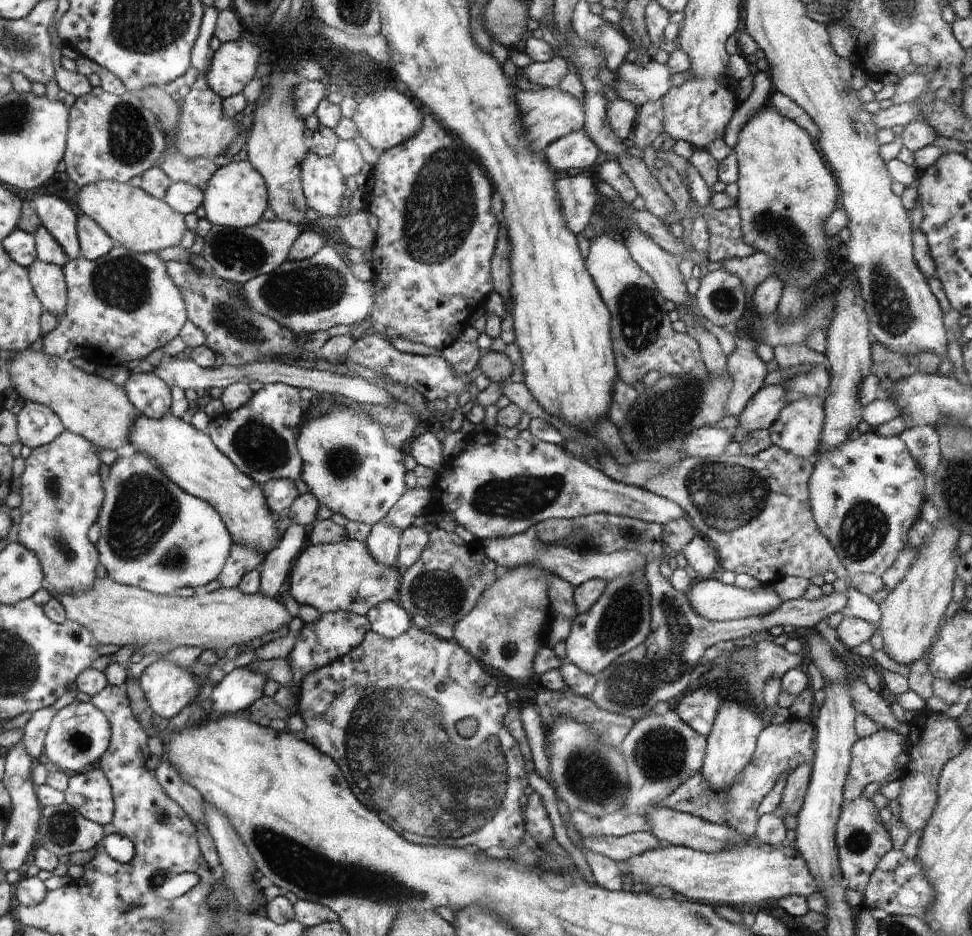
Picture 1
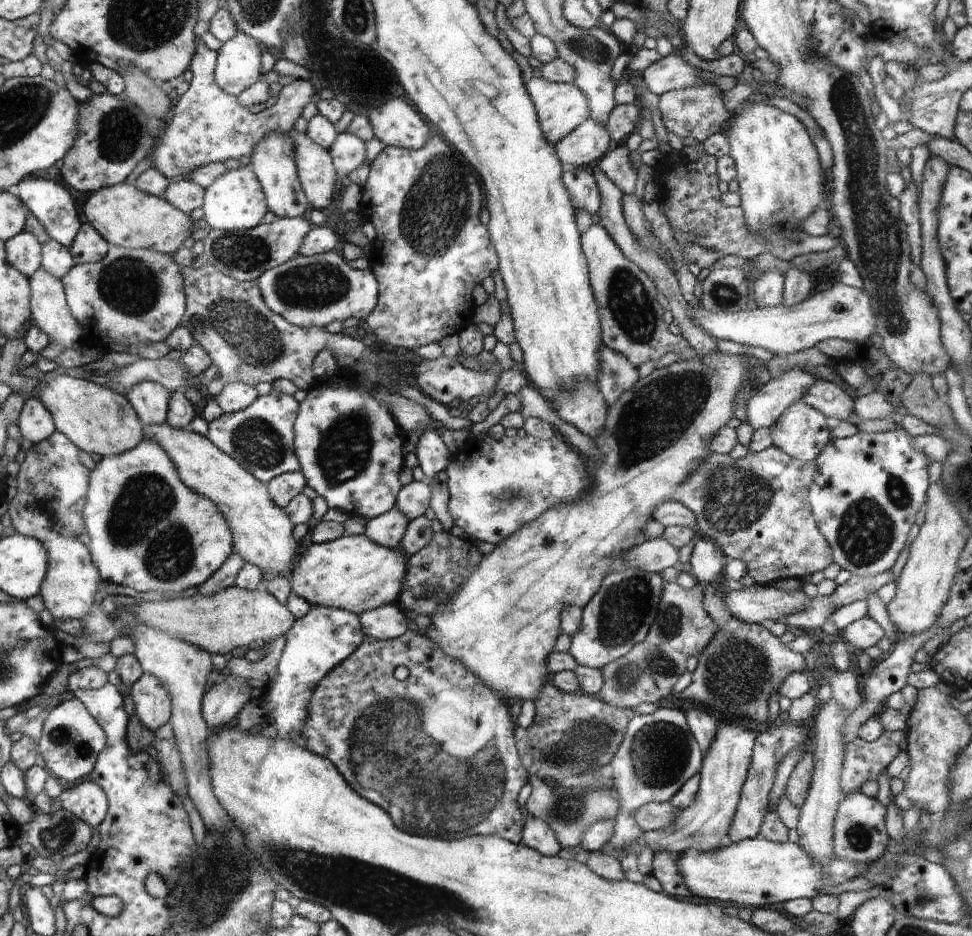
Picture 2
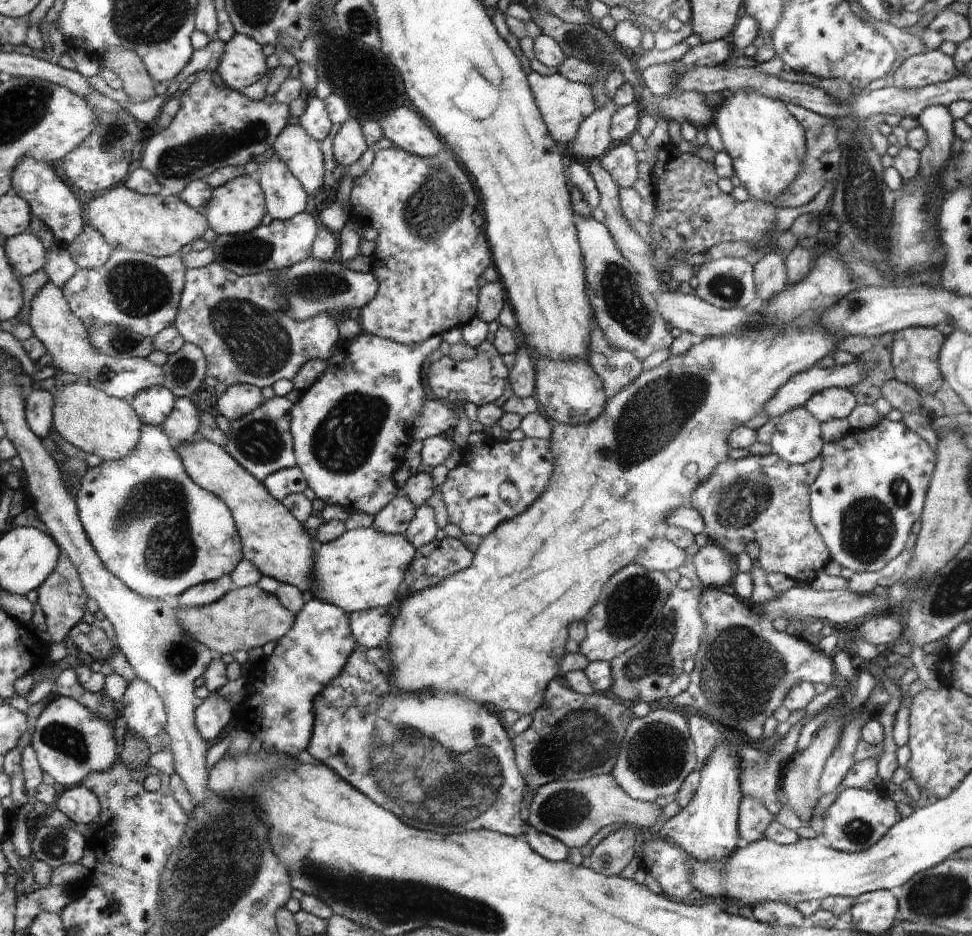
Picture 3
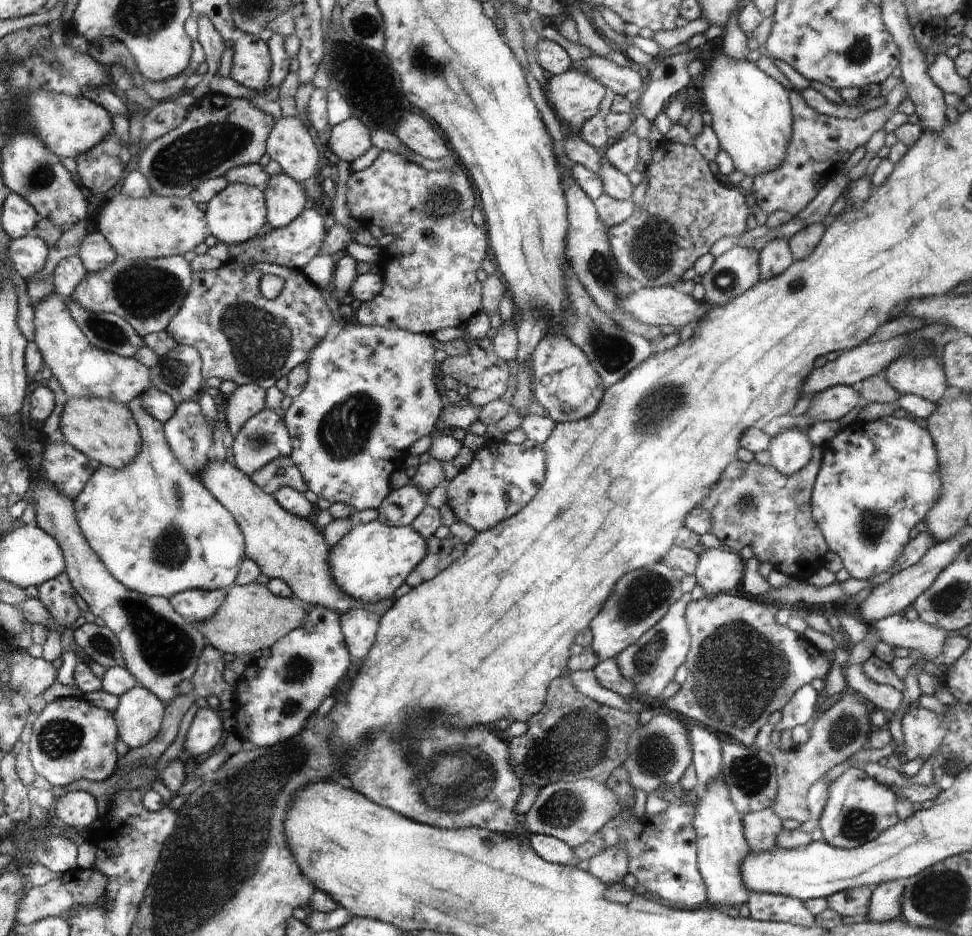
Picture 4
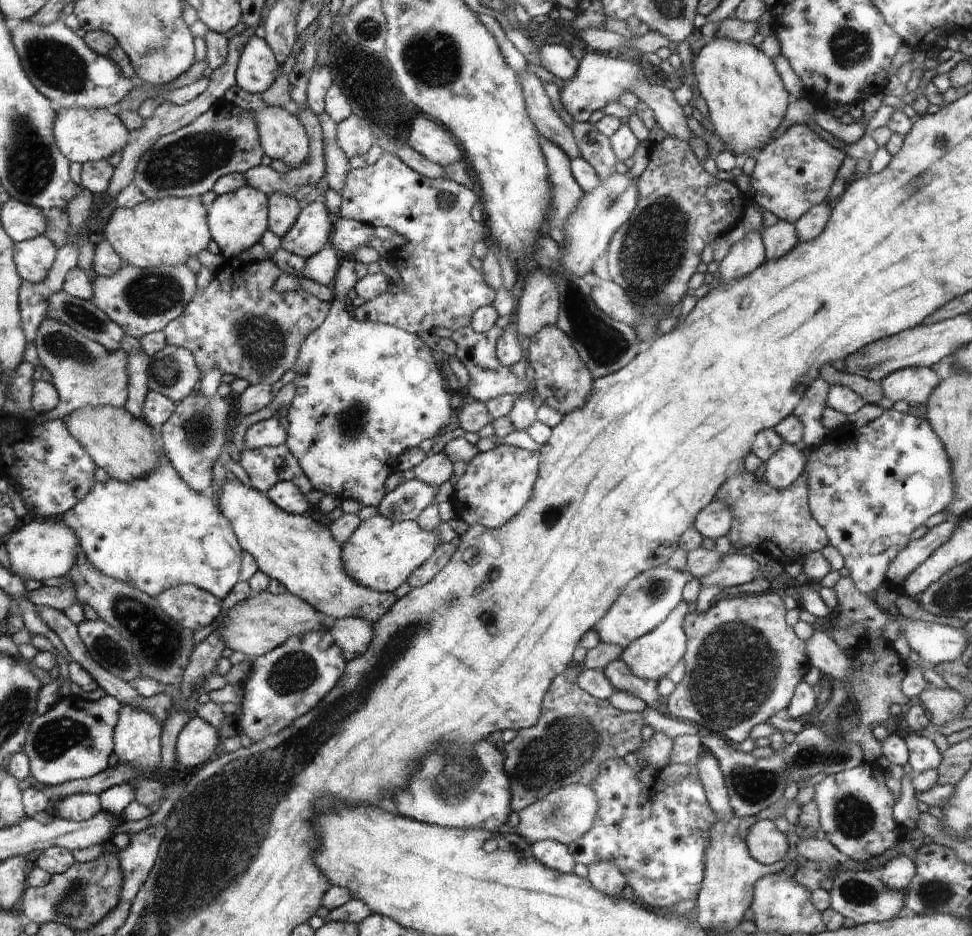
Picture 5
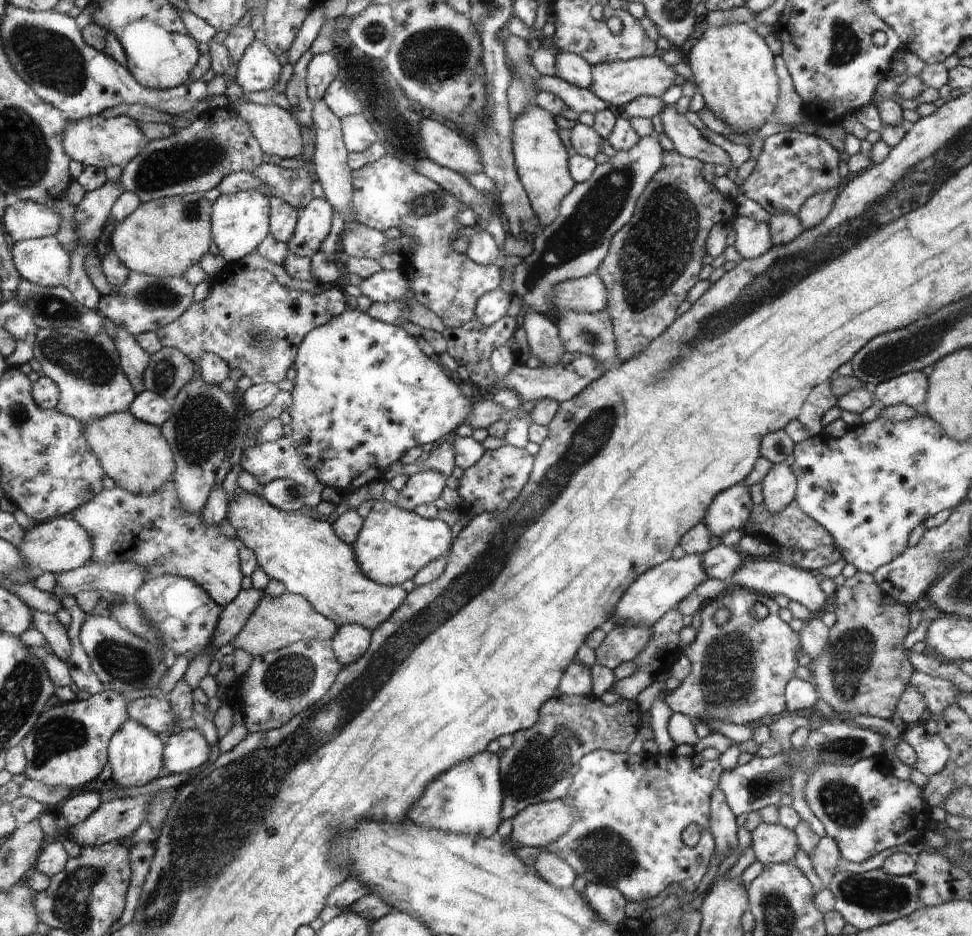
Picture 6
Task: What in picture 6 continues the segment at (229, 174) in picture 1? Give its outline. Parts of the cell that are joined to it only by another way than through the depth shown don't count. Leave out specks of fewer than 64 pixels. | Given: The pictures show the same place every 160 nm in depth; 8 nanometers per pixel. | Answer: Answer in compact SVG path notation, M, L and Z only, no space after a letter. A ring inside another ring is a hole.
M252 189L229 195L221 194L213 203L212 236L228 265L235 267L246 254L256 251L268 234L268 198Z

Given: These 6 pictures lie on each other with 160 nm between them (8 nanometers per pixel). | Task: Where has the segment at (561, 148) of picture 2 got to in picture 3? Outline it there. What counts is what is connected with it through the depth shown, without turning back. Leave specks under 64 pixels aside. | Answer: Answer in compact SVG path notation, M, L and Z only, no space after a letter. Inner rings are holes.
M608 99L603 107L599 107L580 123L576 138L572 141L572 156L576 158L601 159L612 147L610 121L613 112L619 106Z

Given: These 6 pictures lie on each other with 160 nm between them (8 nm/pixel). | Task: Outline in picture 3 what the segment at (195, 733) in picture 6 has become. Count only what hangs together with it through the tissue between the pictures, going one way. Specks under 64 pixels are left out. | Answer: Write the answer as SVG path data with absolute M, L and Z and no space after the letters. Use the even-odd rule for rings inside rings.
M217 692L201 699L196 711L197 727L201 735L214 742L221 738L221 734L229 728L229 722L234 717L232 702Z

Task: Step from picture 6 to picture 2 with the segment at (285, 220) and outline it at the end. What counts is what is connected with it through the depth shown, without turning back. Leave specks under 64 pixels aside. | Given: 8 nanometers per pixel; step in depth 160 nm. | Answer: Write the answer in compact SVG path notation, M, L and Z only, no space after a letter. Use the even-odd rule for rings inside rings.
M288 132L266 135L259 143L255 144L249 154L252 168L263 184L264 192L267 193L268 208L271 208L276 216L302 217L308 208L309 202L302 181L299 179L295 152L295 140L291 132Z

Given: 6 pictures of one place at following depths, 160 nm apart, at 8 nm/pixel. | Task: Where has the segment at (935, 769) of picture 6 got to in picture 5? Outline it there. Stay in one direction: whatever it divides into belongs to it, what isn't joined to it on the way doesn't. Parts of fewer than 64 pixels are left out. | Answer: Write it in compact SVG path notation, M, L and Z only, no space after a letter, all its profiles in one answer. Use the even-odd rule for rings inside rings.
M910 732L905 742L909 753L912 777L916 777L926 770L936 769L940 766L942 754L935 746L932 737L917 736Z

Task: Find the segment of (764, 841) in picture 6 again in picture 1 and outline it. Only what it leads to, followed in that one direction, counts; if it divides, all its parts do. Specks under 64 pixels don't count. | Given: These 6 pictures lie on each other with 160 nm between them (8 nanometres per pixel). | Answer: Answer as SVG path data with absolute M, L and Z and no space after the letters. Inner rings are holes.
M795 717L786 719L786 722L781 725L765 726L758 735L751 761L744 767L737 781L734 781L729 789L714 792L702 773L696 773L680 784L674 792L663 798L658 806L691 814L711 823L726 825L728 828L738 831L745 840L748 837L756 837L757 820L760 818L757 808L762 799L773 789L783 774L786 774L787 778L802 763L813 761L814 729L813 725Z

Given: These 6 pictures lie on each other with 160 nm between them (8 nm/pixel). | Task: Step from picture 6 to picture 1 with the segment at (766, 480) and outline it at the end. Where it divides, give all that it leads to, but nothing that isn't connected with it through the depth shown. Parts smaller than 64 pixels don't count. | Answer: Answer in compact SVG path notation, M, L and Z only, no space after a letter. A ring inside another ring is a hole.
M807 396L788 403L769 428L772 445L796 456L814 459L822 439L824 402L820 397Z

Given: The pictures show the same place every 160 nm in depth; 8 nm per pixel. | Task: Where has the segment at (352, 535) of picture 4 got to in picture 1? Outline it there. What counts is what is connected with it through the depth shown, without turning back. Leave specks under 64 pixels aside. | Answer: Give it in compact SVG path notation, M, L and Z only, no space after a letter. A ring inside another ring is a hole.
M355 539L302 549L290 572L290 595L298 604L314 607L321 613L346 611L367 616L372 607L392 601L396 592L399 592L398 572L377 561L367 544Z

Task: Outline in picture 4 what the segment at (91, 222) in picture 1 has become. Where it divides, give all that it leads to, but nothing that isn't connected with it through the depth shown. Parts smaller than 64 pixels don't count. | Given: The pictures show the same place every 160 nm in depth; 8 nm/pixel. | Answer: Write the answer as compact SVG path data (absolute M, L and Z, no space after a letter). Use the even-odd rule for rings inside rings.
M99 232L83 234L77 256L87 272L104 271L116 260L116 252Z

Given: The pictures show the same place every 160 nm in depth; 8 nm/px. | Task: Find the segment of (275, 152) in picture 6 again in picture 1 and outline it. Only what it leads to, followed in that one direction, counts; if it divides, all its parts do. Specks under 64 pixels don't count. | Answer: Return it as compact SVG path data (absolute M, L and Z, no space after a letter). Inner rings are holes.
M311 153L302 162L302 185L307 206L322 216L340 214L340 198L346 190L344 175L332 157Z

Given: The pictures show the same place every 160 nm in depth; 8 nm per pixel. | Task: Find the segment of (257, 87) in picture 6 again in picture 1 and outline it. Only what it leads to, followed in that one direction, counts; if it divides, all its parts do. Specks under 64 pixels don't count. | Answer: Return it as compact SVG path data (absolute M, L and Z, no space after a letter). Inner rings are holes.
M248 40L222 43L214 52L205 80L210 88L223 97L240 94L256 72L260 48Z

